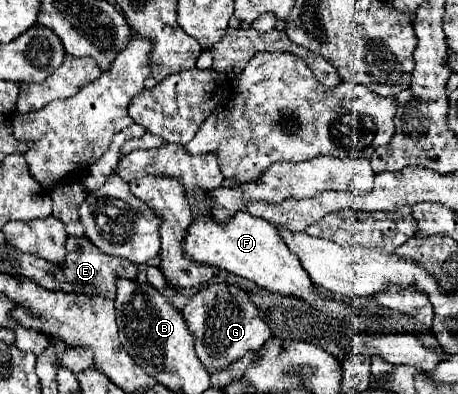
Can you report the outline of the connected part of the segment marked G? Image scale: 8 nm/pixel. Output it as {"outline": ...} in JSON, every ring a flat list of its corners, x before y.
{"outline":[[205,285,185,305,183,315,189,323,189,329,195,333,195,351,207,371,213,371,213,367,223,367,225,363,233,363,241,359,247,351,261,349,265,345,265,339,271,337,271,329,265,321,263,311,239,285]]}

